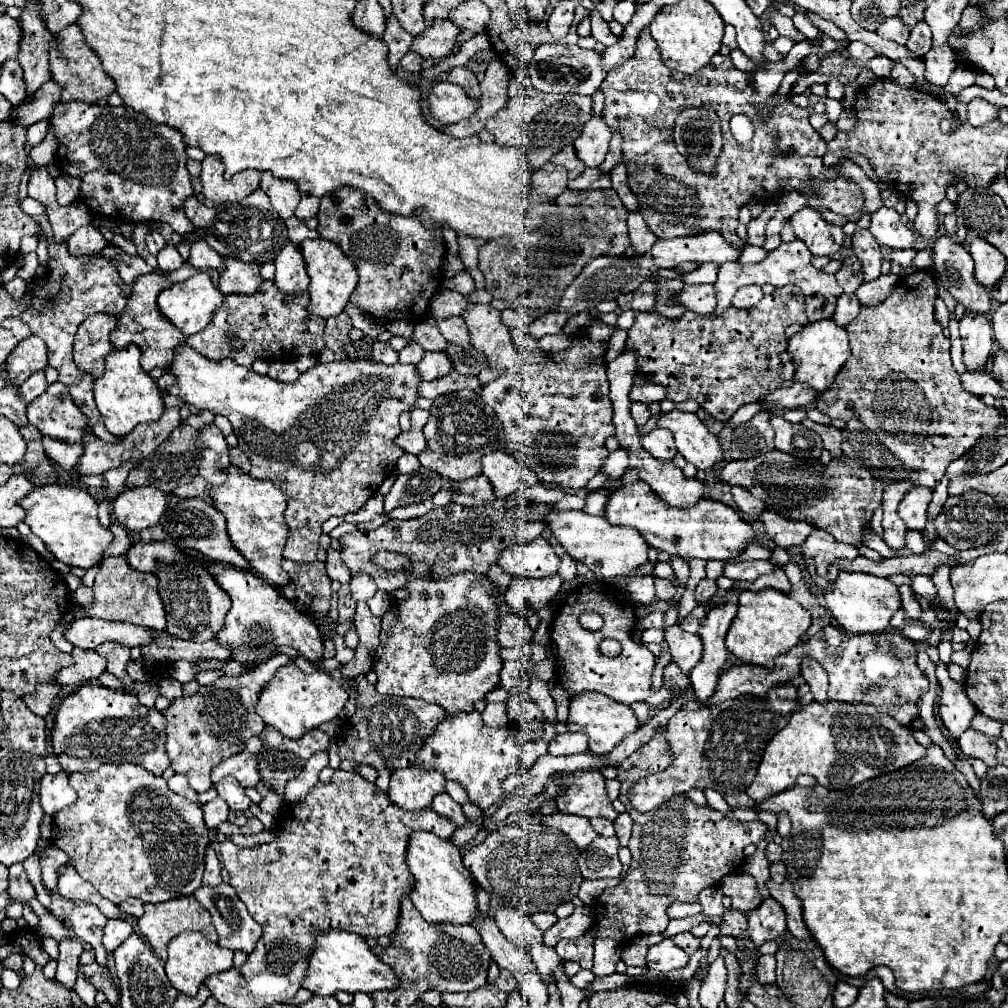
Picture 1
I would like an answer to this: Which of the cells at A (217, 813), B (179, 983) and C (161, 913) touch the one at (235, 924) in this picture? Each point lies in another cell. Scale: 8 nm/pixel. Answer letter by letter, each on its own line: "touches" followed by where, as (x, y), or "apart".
A: apart
B: touches (224, 947)
C: touches (209, 915)

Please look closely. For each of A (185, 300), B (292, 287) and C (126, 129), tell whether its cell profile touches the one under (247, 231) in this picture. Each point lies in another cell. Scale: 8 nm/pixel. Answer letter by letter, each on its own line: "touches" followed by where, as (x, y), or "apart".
A: apart
B: touches (279, 250)
C: touches (185, 211)

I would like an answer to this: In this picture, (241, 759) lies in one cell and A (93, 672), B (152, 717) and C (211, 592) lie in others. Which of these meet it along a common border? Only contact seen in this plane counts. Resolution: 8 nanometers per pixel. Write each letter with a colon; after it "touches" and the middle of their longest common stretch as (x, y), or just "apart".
A: apart
B: apart
C: apart

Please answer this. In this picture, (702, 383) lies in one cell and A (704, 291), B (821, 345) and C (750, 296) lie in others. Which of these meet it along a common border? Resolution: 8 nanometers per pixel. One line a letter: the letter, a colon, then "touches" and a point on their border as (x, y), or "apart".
A: touches (699, 313)
B: touches (791, 359)
C: touches (748, 307)

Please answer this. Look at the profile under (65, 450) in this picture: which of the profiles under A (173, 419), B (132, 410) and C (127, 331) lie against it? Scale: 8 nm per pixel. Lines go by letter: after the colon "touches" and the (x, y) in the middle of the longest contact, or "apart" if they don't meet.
A: touches (79, 456)
B: apart
C: apart

